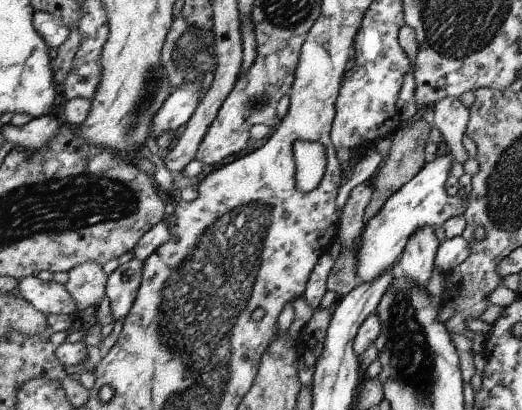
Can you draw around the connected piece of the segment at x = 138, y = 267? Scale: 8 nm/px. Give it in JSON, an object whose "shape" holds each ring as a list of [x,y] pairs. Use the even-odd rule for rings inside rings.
{"shape":[[[133,258],[119,264],[110,274],[107,282],[107,297],[110,299],[111,313],[115,321],[124,321],[131,311],[142,278],[143,262]]]}

